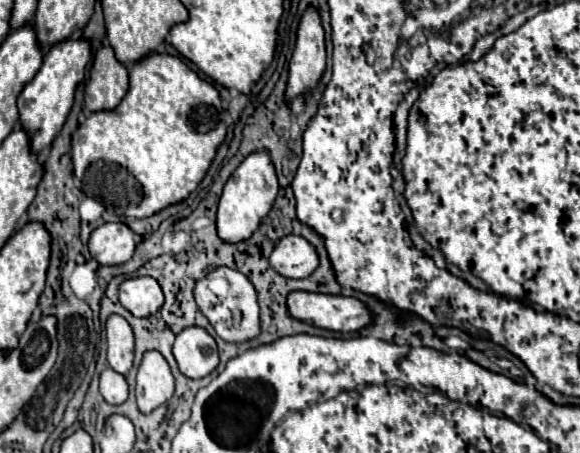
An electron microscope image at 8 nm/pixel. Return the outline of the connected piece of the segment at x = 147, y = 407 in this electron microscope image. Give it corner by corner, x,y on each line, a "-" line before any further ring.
147,351
137,371
137,405
141,413
151,413
173,395
175,381
159,351

